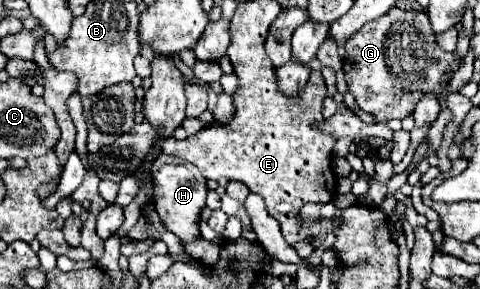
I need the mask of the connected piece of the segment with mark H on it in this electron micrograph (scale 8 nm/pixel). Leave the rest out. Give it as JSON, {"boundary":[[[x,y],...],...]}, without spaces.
{"boundary":[[[162,152],[152,164],[152,180],[154,180],[154,206],[166,228],[174,232],[182,242],[194,242],[200,236],[198,220],[206,204],[208,192],[206,180],[200,174],[200,170],[182,158],[168,156]]]}

